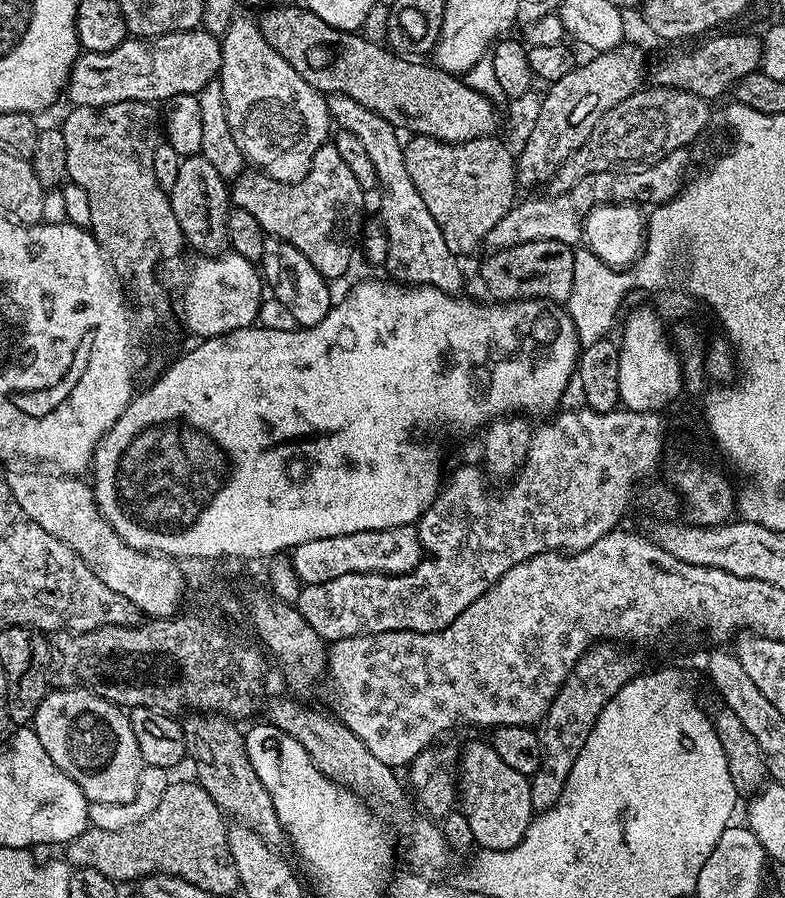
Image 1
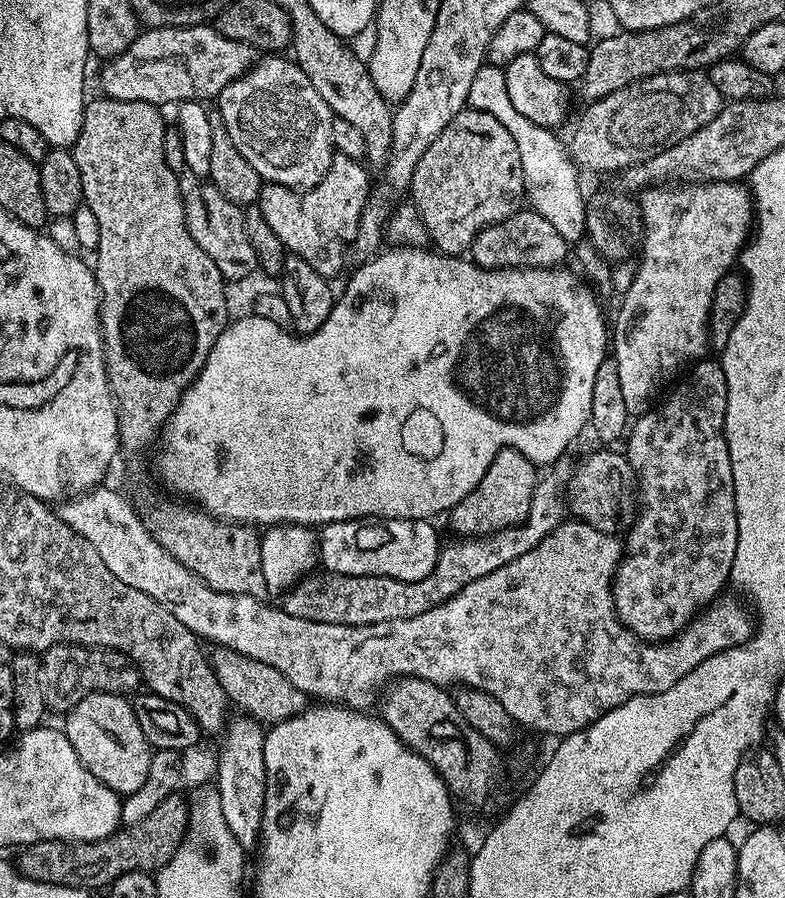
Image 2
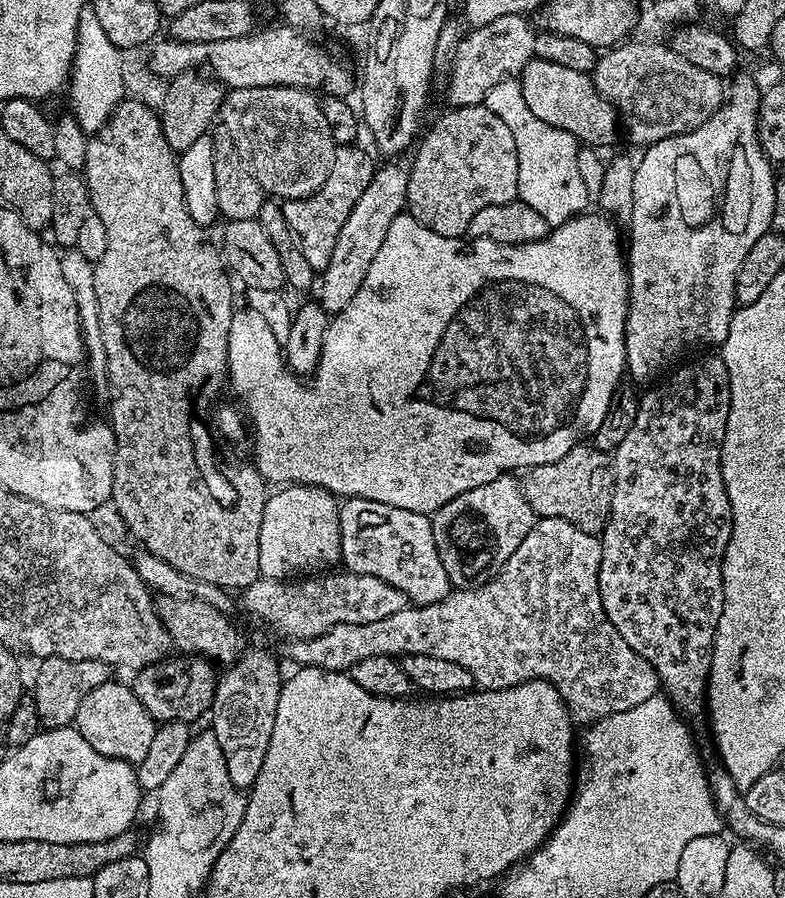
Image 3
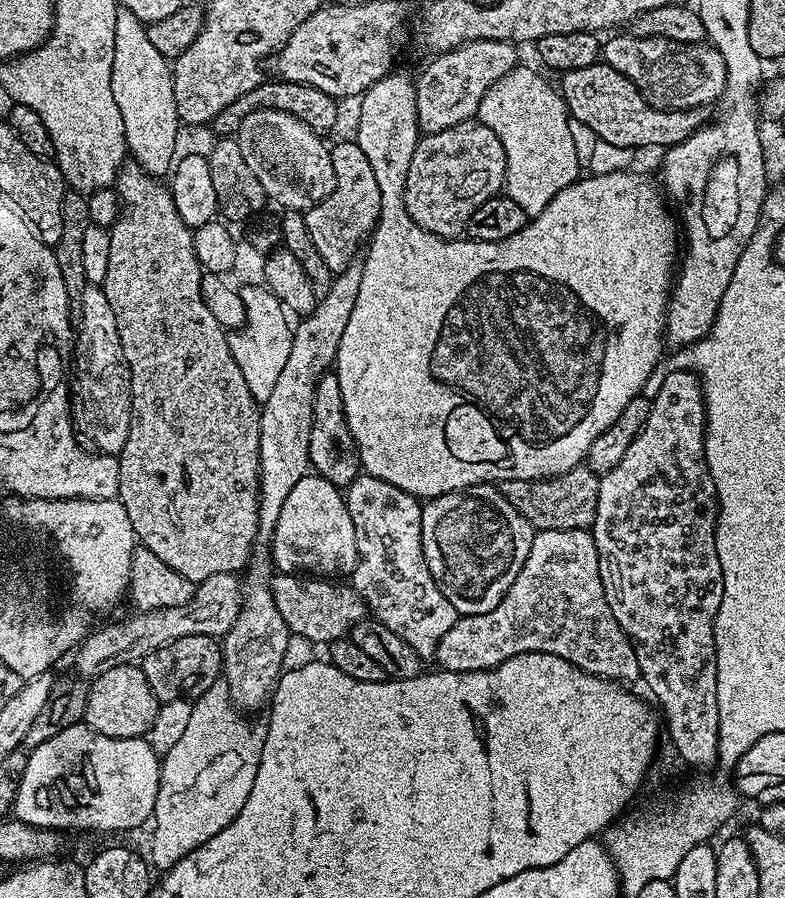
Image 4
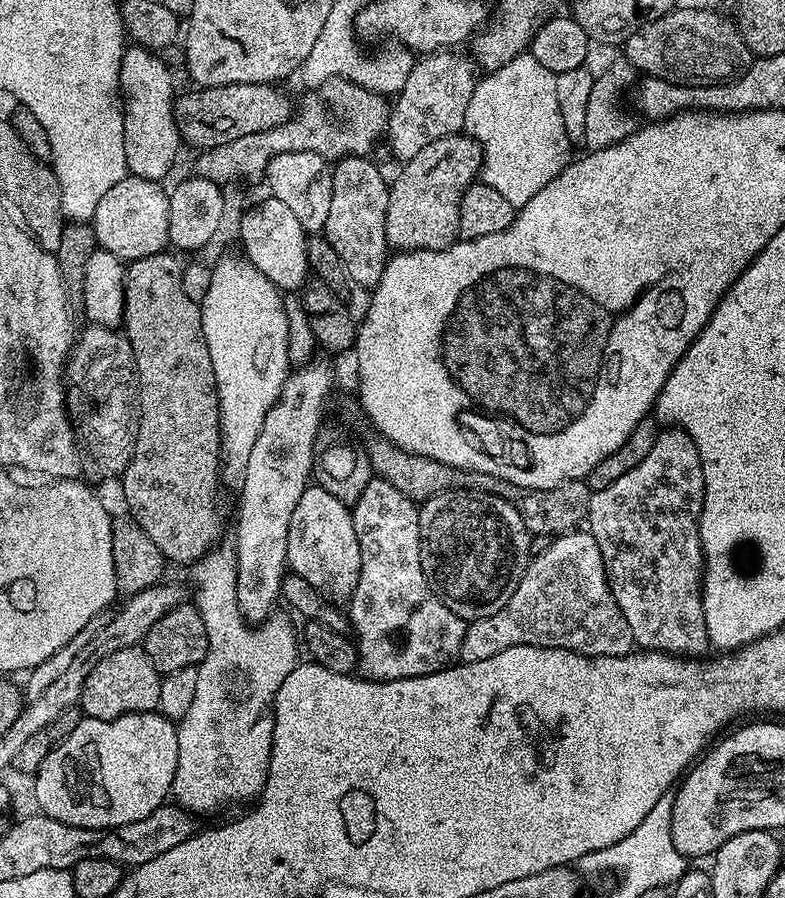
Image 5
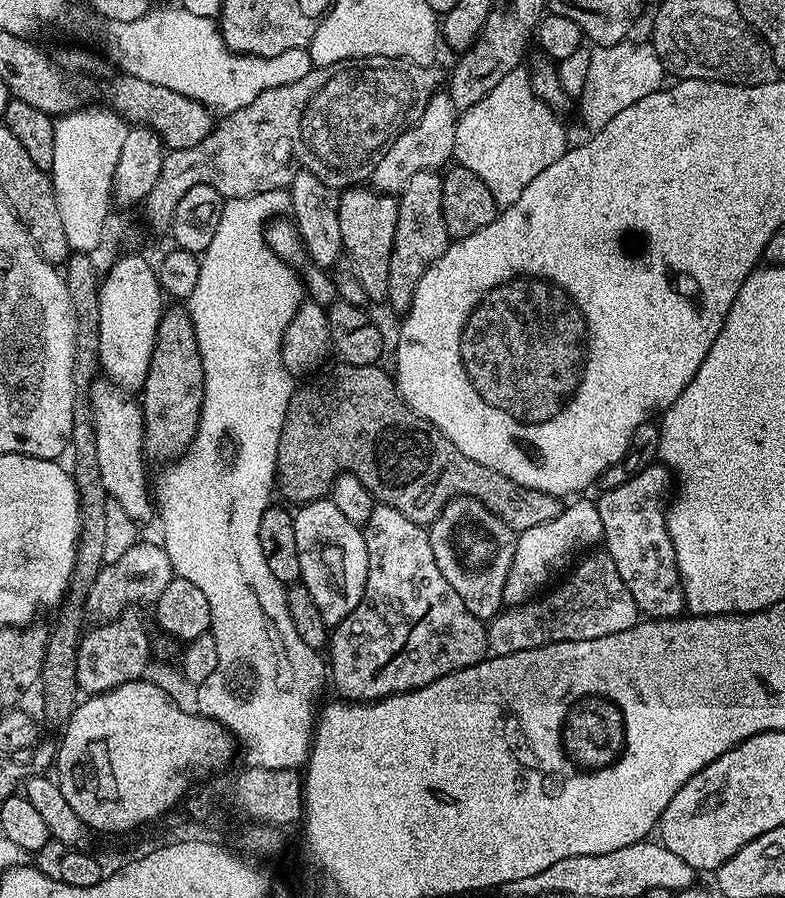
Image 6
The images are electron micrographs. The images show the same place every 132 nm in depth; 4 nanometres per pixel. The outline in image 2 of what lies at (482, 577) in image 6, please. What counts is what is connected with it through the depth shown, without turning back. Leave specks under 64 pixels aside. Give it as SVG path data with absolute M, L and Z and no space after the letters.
M503 448L494 462L482 474L482 482L452 507L450 519L452 519L453 533L464 538L473 536L486 536L493 532L501 532L504 528L514 528L523 524L528 517L530 502L534 498L534 490L538 479L538 468L526 458L517 448Z

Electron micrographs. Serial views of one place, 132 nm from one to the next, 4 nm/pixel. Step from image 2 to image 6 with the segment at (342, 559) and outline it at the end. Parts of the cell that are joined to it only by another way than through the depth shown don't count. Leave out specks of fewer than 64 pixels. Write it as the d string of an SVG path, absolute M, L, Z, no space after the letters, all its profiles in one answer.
M377 504L375 510L370 514L370 518L362 526L364 541L366 542L366 554L368 555L368 569L366 570L366 586L358 606L342 618L342 622L331 629L328 647L326 649L326 668L330 673L330 684L336 687L336 692L341 701L344 702L371 702L374 700L385 700L388 696L397 696L403 692L413 692L430 682L434 682L443 676L449 676L451 672L457 672L463 668L469 668L485 659L488 652L488 630L485 621L479 620L470 610L466 610L466 602L454 594L454 586L442 578L438 570L438 562L434 562L434 550L430 550L428 533L421 525L410 522L406 514L398 514L396 508L391 508L385 504Z

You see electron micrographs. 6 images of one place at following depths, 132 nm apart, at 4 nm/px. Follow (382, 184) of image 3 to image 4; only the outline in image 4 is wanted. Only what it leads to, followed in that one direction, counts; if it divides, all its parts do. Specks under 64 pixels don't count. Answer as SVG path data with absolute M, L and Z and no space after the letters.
M354 262L346 270L333 275L330 294L319 297L314 311L295 325L290 358L286 358L286 366L282 366L282 374L278 374L278 383L274 385L270 398L262 401L258 510L258 536L261 541L271 541L274 526L278 526L278 514L282 512L282 505L286 503L290 490L298 486L303 476L309 475L308 447L316 387L321 376L336 363L336 351L342 342L346 322L350 322L350 314L358 298L358 286L362 286L362 267L359 263Z

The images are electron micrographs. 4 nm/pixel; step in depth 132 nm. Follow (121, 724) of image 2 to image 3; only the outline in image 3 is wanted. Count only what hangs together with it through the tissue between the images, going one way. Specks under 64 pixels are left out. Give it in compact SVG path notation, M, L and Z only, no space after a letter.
M109 682L98 686L98 690L90 690L90 694L82 698L82 706L78 706L74 728L83 736L84 742L92 747L93 752L139 766L149 753L150 742L153 741L158 722L149 714L146 706L138 702L127 683L116 683Z

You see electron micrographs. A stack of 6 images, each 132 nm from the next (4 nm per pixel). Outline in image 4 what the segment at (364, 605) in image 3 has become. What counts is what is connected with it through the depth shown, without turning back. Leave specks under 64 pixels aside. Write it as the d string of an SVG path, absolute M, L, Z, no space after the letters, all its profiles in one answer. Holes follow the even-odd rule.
M231 572L226 574L214 574L214 578L206 578L199 581L195 594L182 606L170 606L169 608L159 608L157 612L133 611L133 616L128 616L125 620L116 620L113 624L108 624L105 628L93 627L88 635L80 641L75 649L76 656L75 671L84 678L95 678L110 670L114 666L123 664L136 664L143 662L154 650L174 642L178 638L186 638L190 634L202 634L213 638L223 638L234 626L234 618L238 618L240 605L242 603L242 584L239 579ZM276 574L271 577L270 583L274 602L293 637L301 636L302 639L309 640L312 644L327 646L334 640L345 639L351 628L359 620L365 619L364 600L352 589L351 583L337 582L332 578L305 578L300 574Z

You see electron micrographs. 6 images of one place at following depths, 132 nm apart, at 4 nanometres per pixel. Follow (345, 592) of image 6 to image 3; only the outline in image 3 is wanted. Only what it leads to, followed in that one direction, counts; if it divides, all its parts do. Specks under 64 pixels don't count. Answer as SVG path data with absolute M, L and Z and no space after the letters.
M288 484L281 488L284 488L281 492L273 491L269 495L262 514L258 550L261 577L282 580L293 574L327 573L341 563L340 504L337 497L324 488L309 484Z

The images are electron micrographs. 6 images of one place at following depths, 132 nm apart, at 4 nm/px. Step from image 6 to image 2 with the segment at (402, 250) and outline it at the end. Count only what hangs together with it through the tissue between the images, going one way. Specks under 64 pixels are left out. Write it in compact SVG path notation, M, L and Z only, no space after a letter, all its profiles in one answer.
M463 108L422 154L412 175L411 192L411 203L416 205L435 251L446 256L467 253L483 228L510 218L525 203L522 158L518 158L510 130L494 114Z

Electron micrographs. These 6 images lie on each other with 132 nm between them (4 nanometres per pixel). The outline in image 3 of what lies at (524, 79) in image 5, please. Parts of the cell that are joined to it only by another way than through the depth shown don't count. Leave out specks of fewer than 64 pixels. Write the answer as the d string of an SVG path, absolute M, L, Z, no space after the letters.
M516 78L494 86L494 90L490 90L490 94L484 99L483 105L498 114L498 118L506 122L510 134L514 134L514 146L518 146L518 198L526 202L526 206L538 210L538 214L542 214L542 218L546 218L550 226L565 224L581 215L587 209L584 207L590 201L590 195L585 182L582 182L581 171L578 170L578 154L582 145L574 138L574 134L566 134L566 130L558 130L558 126L550 126L550 122L542 122L542 118L536 118L530 106L526 106L522 86Z

